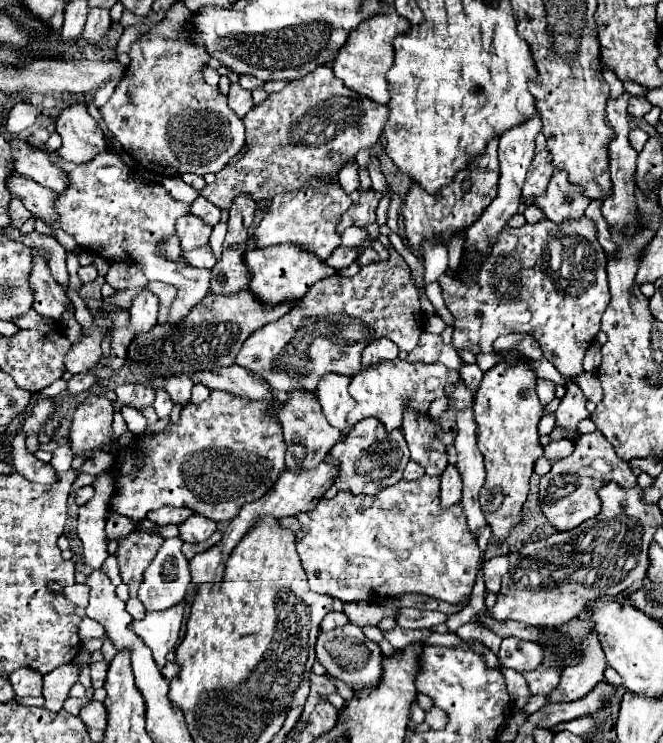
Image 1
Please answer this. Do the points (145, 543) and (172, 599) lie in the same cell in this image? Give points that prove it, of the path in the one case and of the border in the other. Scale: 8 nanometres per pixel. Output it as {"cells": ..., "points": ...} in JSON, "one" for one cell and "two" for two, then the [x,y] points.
{"cells":"two","points":[[137,598],[139,586],[143,581],[144,571],[154,560],[155,554],[158,554],[165,538]]}

